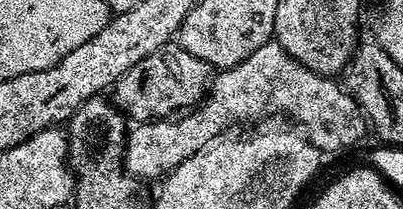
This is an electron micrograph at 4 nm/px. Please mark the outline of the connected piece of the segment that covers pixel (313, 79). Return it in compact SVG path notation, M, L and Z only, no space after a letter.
M272 39L264 43L264 47L252 51L252 55L244 59L244 63L236 63L236 67L215 72L206 96L193 109L181 115L135 124L129 130L124 146L124 168L135 179L165 178L166 174L180 167L184 159L196 155L196 151L208 147L213 141L219 140L220 135L230 131L225 129L230 129L233 125L242 125L245 121L266 121L277 113L283 113L284 116L299 121L294 123L300 126L306 140L311 141L323 154L338 153L345 145L356 144L368 133L368 120L356 102L353 92L347 91L342 85L338 86L334 81L337 80L333 76L312 71L304 67L304 63L292 59L292 55L288 55L288 51L284 51L284 47Z

